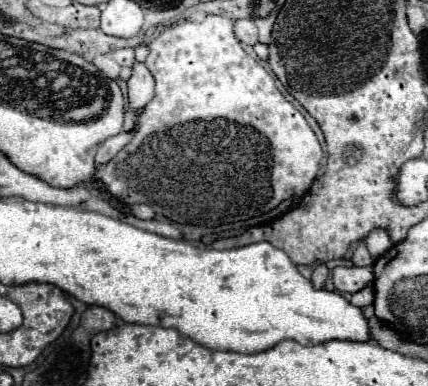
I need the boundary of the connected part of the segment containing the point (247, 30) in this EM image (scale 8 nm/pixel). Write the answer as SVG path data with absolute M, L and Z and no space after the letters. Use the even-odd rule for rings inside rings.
M237 19L235 21L235 35L245 45L251 45L253 47L255 43L259 43L257 25L253 25L253 21L249 21L249 19Z

